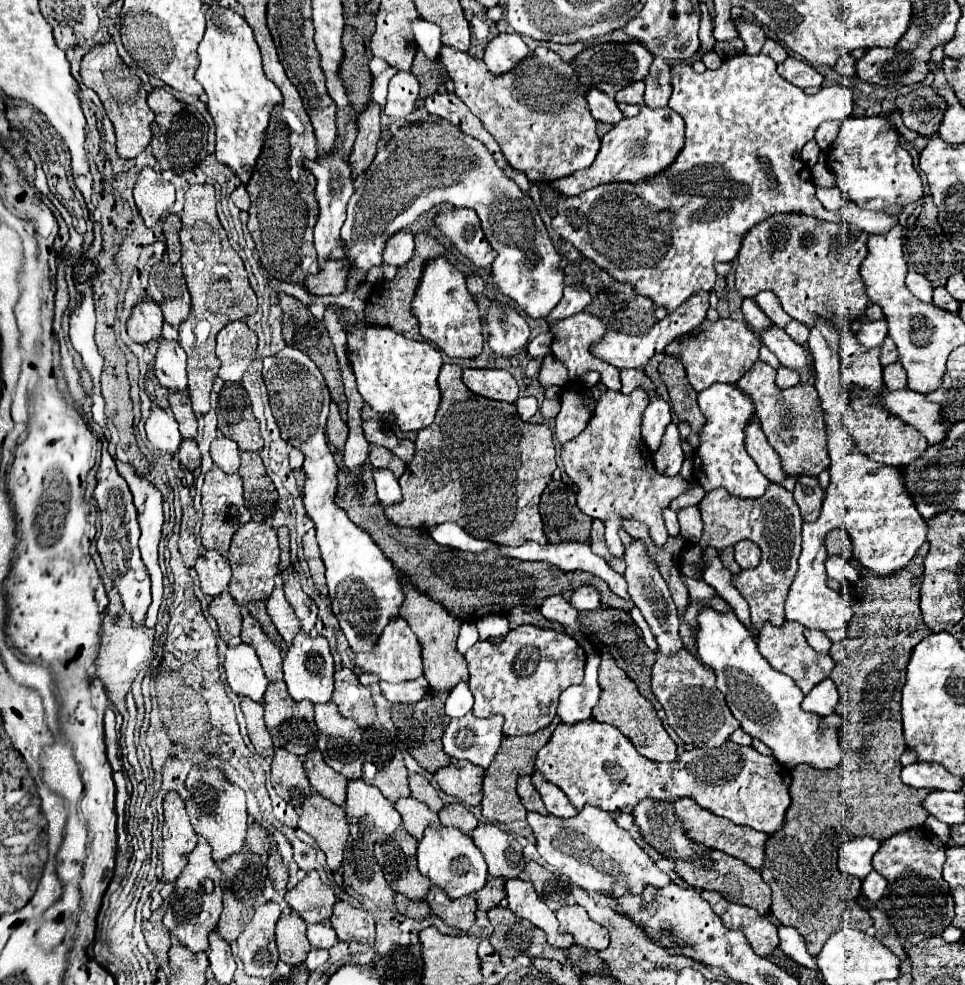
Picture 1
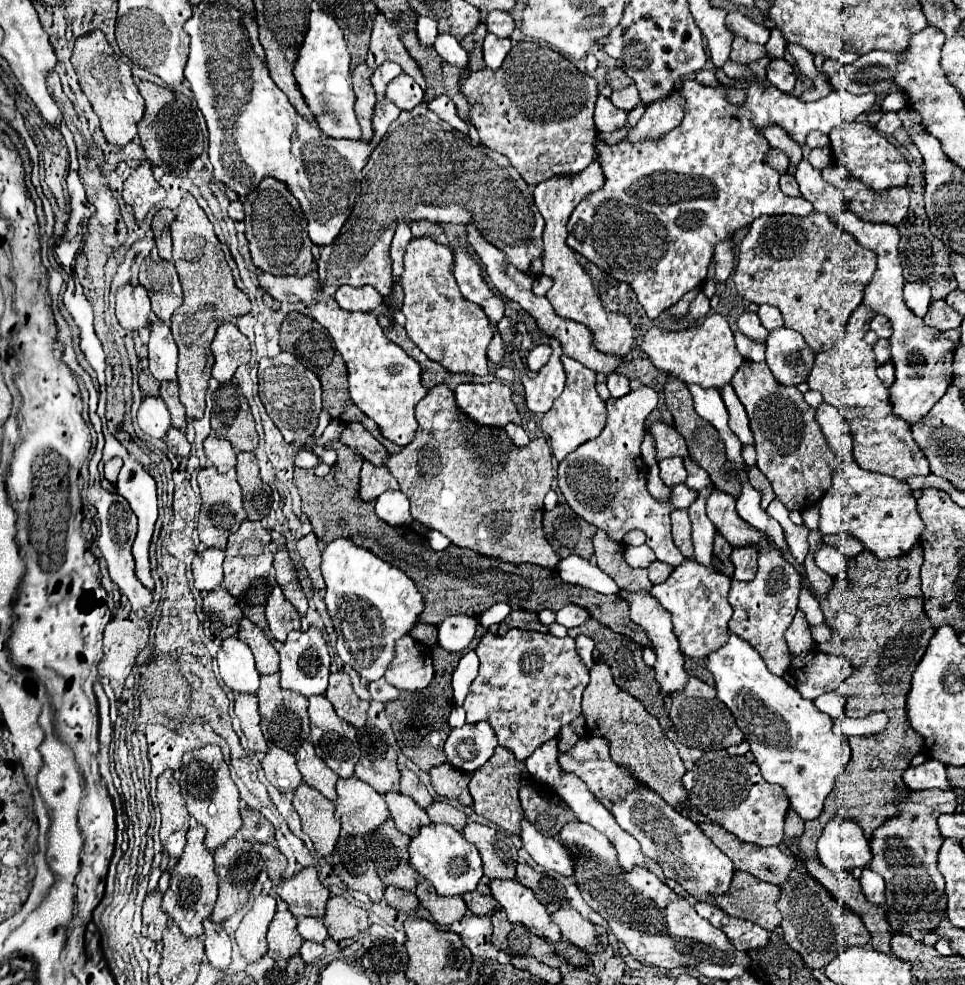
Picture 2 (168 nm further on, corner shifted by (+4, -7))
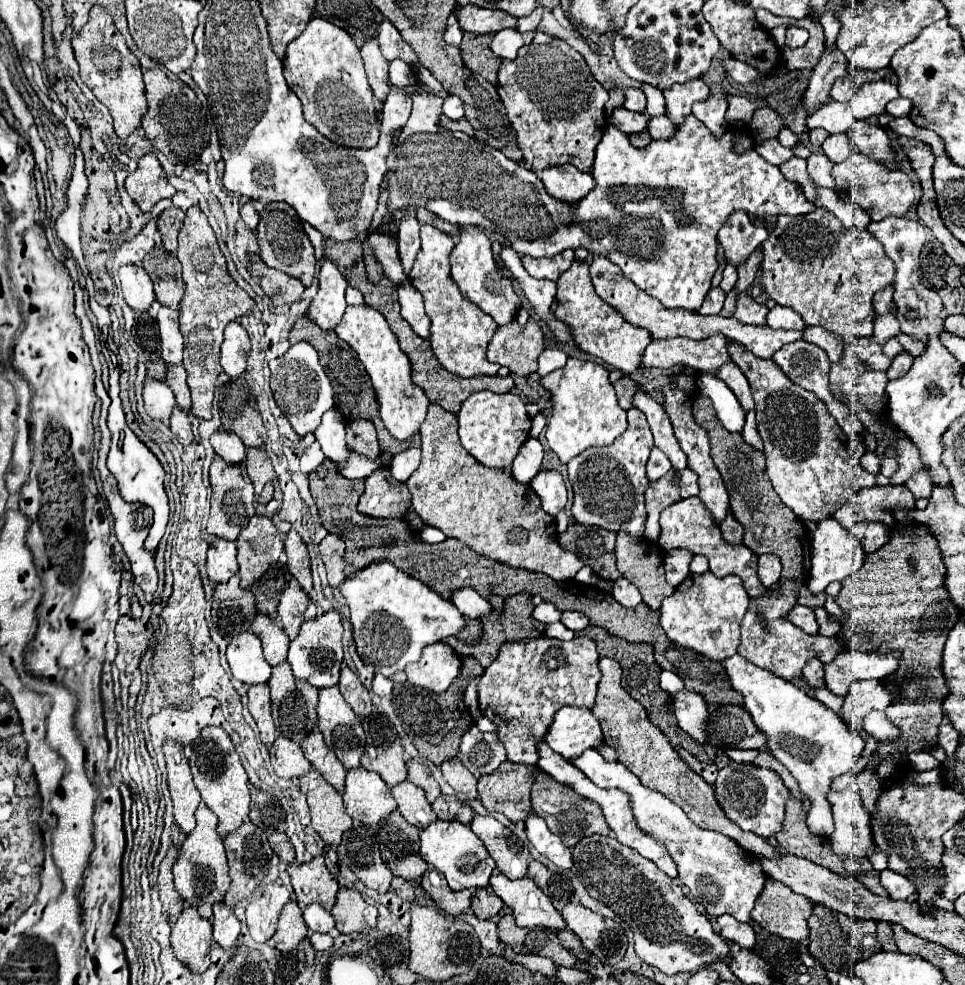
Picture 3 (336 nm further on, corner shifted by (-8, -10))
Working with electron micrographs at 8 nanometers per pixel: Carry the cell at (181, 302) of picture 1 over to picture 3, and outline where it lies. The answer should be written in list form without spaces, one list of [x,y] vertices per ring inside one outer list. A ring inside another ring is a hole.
[[[155,248],[149,256],[145,256],[143,268],[155,284],[157,300],[163,306],[179,310],[185,292],[179,258],[175,254],[169,254],[165,248]]]

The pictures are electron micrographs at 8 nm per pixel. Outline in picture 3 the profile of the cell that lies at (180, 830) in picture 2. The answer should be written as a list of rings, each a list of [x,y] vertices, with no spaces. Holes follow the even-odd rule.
[[[165,744],[165,760],[169,772],[169,792],[173,798],[173,818],[181,832],[187,836],[195,828],[195,810],[201,802],[201,796],[193,784],[183,748],[177,748],[177,744]]]

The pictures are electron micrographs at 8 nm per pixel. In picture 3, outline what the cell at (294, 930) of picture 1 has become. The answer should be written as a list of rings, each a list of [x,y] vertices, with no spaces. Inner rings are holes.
[[[289,900],[287,906],[281,910],[281,916],[277,922],[277,932],[273,936],[275,948],[279,952],[291,952],[305,938],[307,938],[307,924],[303,922],[303,910],[299,908],[297,902]]]

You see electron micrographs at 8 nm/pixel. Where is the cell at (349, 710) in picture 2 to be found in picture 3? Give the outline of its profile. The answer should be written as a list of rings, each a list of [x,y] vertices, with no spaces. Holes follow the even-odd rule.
[[[347,664],[341,666],[341,680],[339,680],[337,686],[339,686],[345,702],[351,706],[351,710],[353,710],[359,718],[371,716],[369,690],[361,684],[359,676],[357,676],[353,670],[349,670]]]

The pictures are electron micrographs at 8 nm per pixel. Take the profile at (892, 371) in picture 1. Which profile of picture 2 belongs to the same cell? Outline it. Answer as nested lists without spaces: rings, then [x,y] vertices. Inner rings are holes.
[[[887,361],[887,363],[879,365],[879,367],[877,367],[877,377],[879,377],[887,387],[891,387],[893,381],[895,381],[895,369],[893,369],[893,363]]]

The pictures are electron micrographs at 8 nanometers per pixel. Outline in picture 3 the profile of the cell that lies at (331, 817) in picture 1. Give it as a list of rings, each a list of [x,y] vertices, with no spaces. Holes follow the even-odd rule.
[[[317,770],[301,776],[299,786],[301,792],[307,796],[315,832],[327,846],[337,848],[341,836],[351,828],[351,818],[345,814],[341,794],[333,786],[329,786]]]

